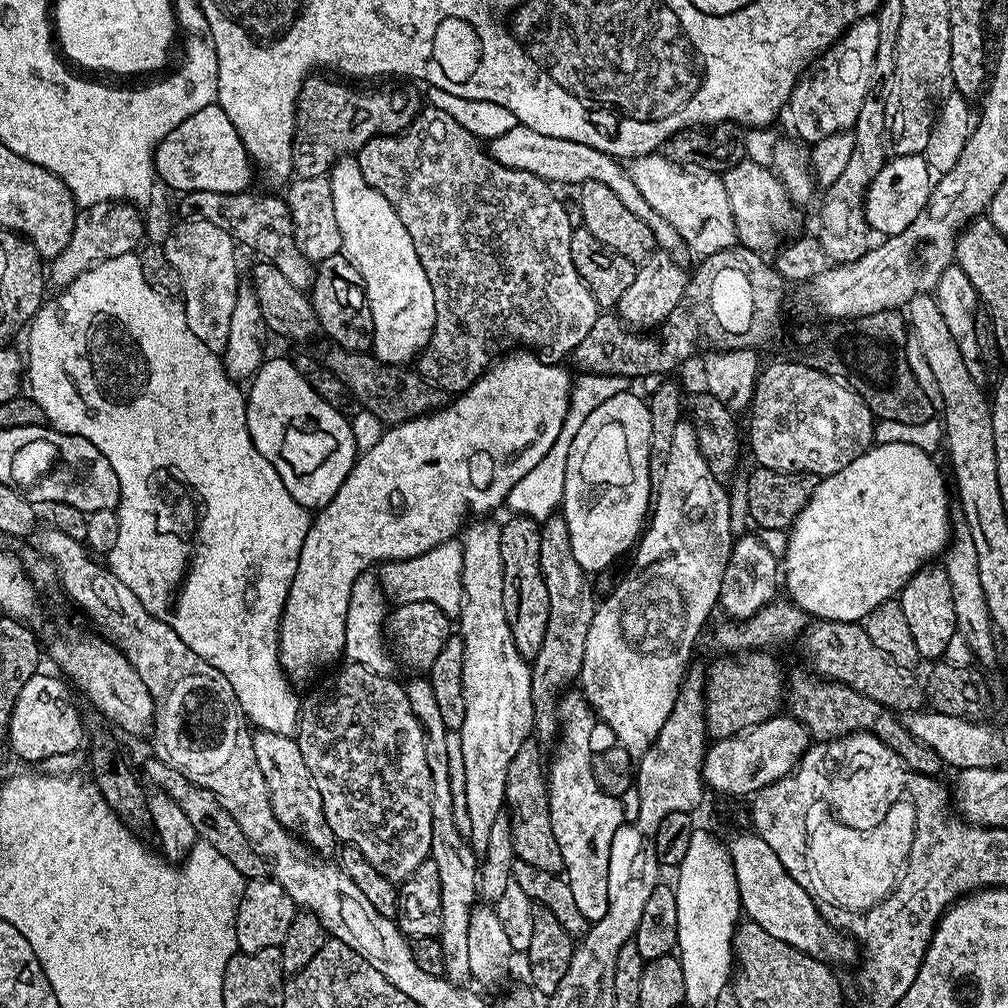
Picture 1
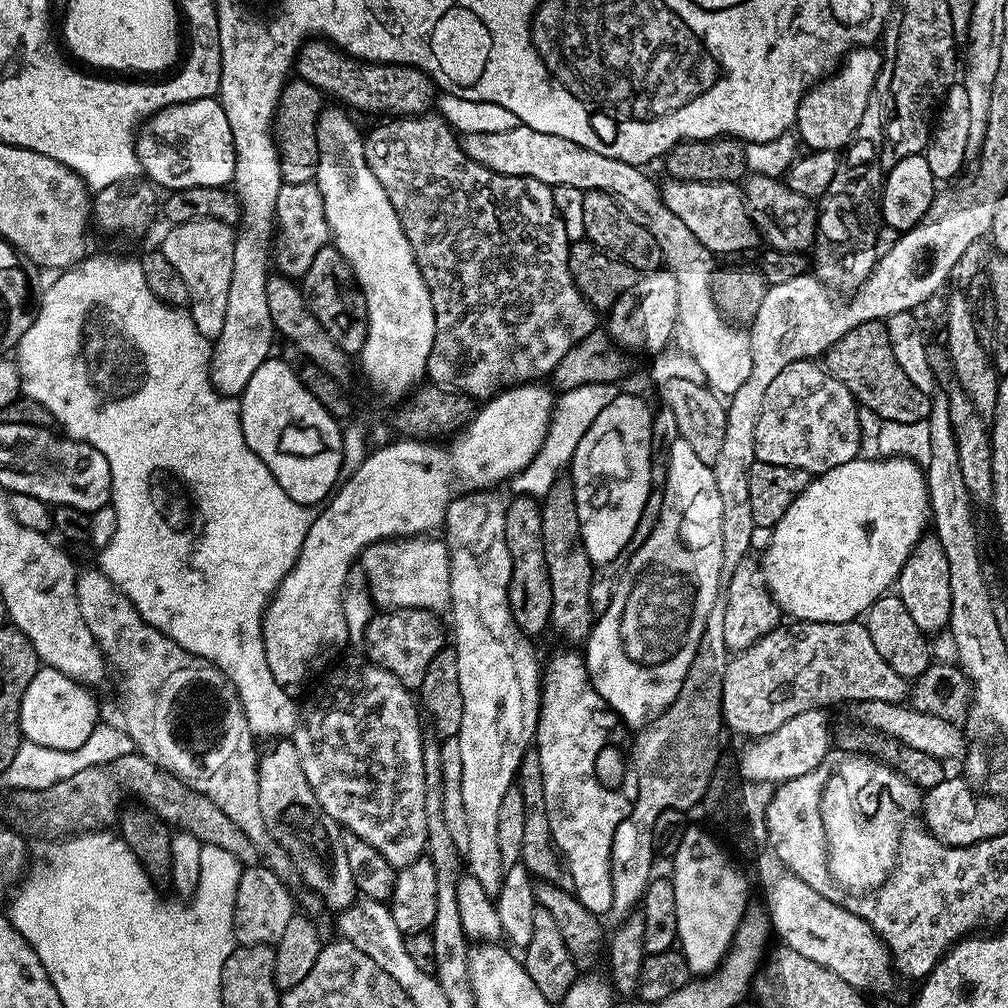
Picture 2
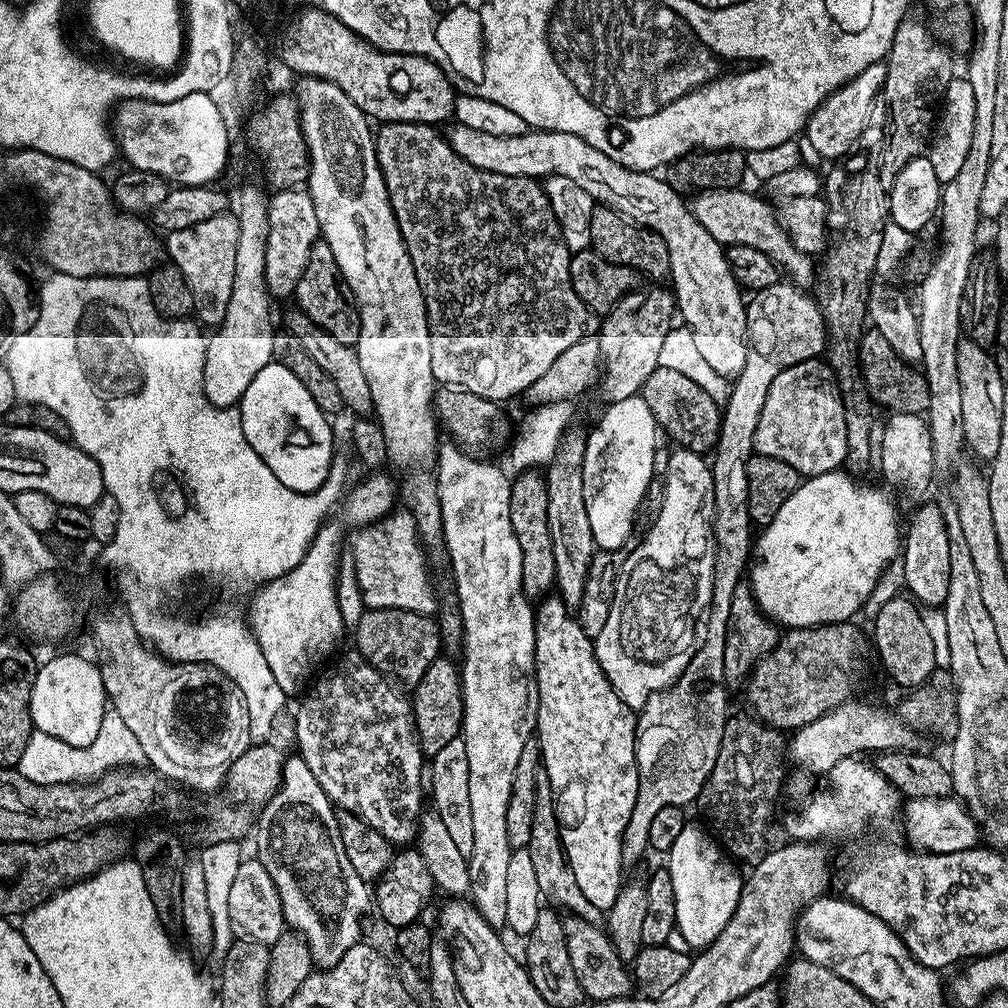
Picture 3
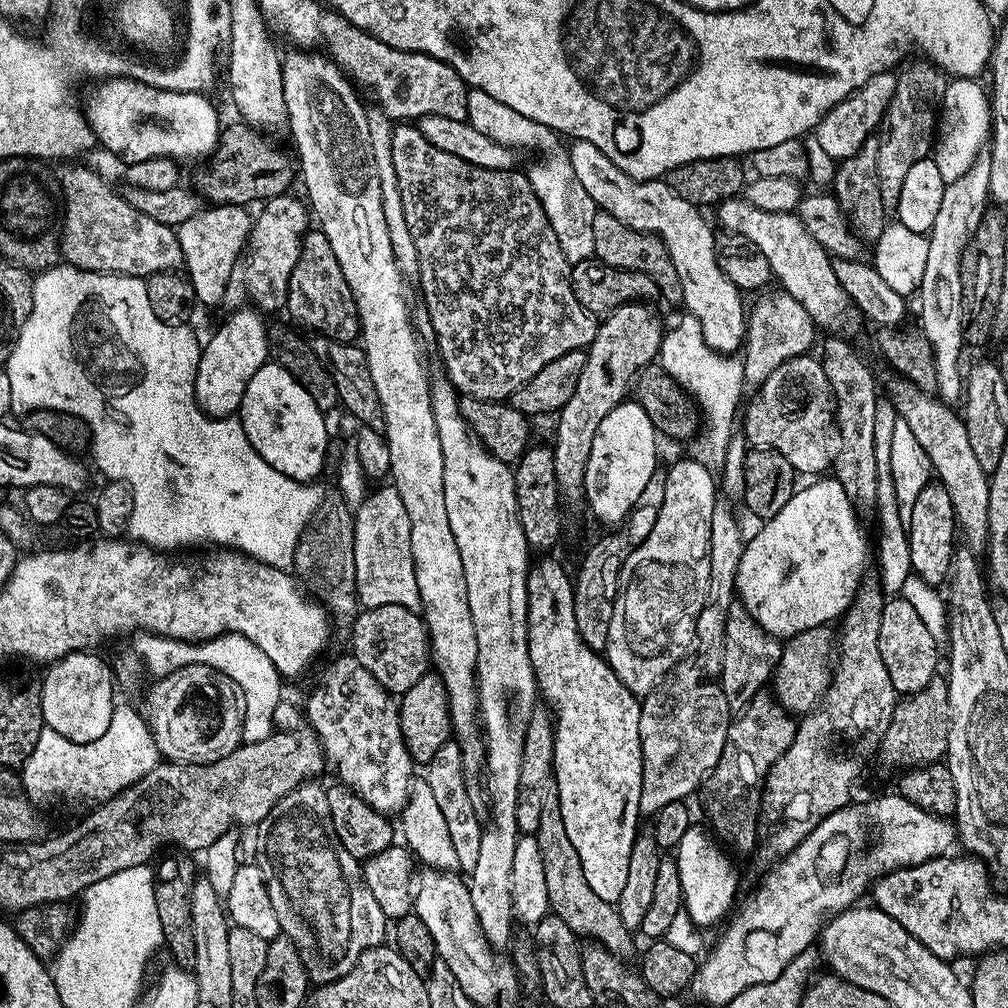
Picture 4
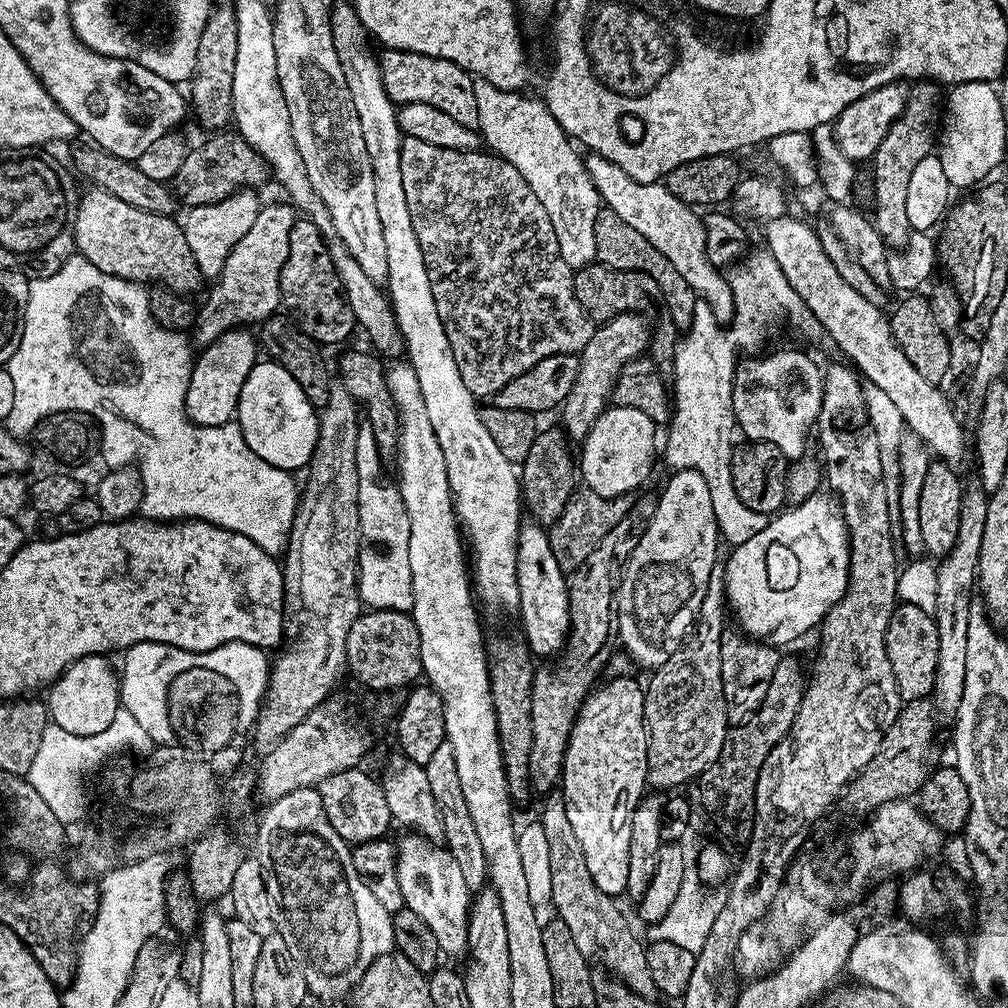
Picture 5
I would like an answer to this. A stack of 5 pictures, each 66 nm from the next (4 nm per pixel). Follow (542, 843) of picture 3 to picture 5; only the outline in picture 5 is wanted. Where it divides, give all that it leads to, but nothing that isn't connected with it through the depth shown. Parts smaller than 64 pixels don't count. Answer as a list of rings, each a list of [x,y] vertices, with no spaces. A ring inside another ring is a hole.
[[[553,790],[547,793],[545,800],[548,801],[544,804],[544,813],[538,816],[538,823],[542,830],[546,830],[546,843],[550,846],[551,907],[556,908],[555,915],[566,922],[578,950],[582,950],[587,960],[593,965],[602,965],[603,971],[622,981],[634,994],[656,1000],[658,993],[654,977],[650,975],[650,965],[646,962],[645,941],[640,941],[632,933],[627,918],[616,905],[617,901],[594,886],[594,878],[590,878],[590,870],[586,870],[586,854],[582,854],[582,845],[574,835],[570,818],[566,818],[563,795]]]

